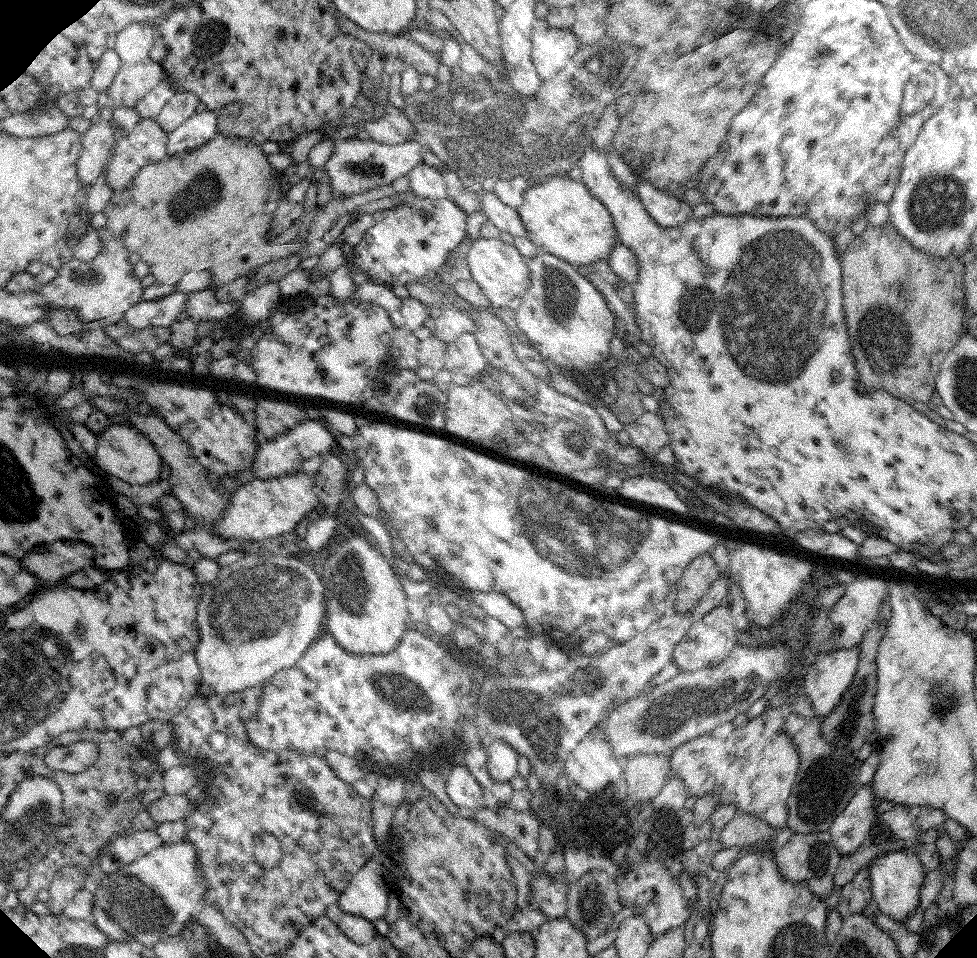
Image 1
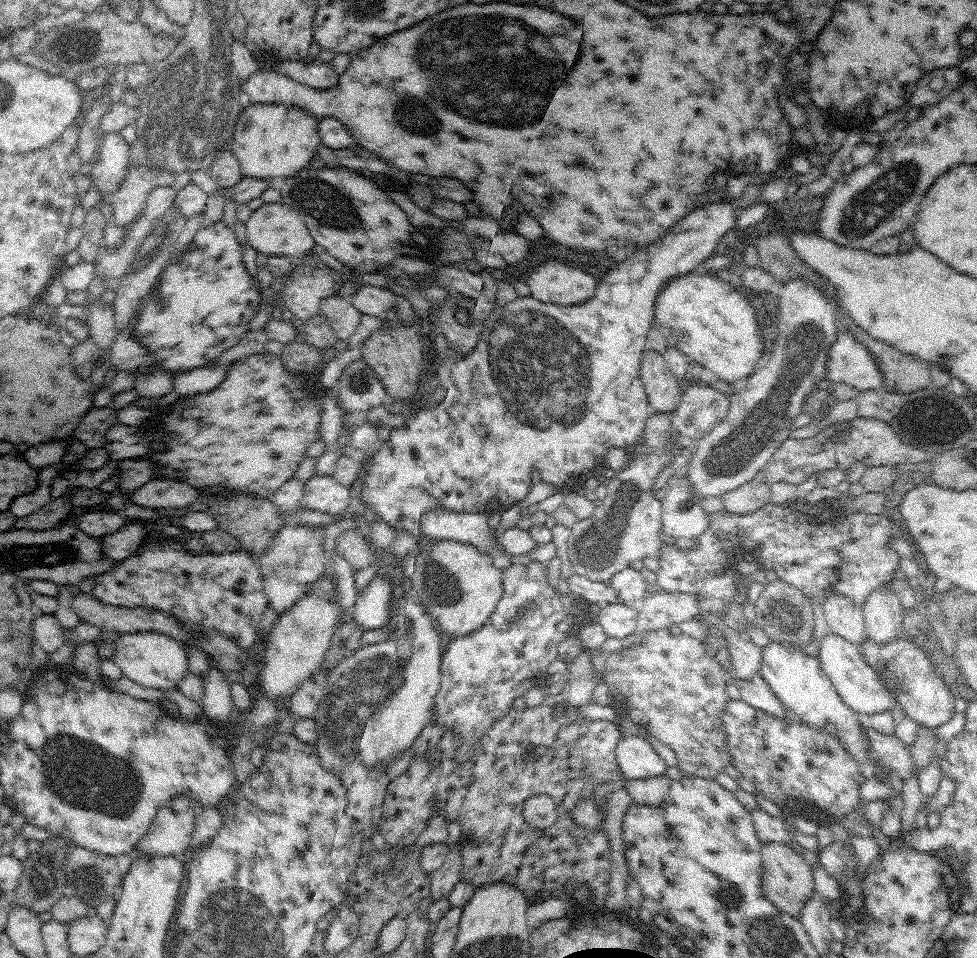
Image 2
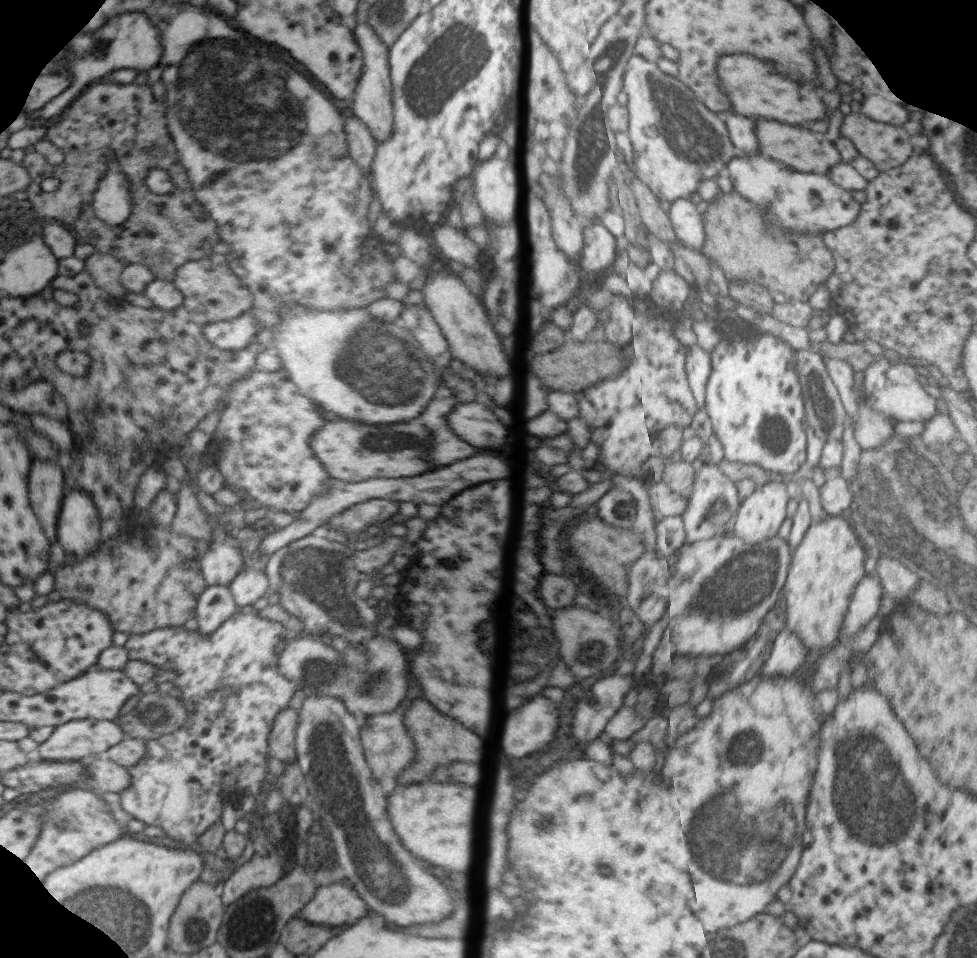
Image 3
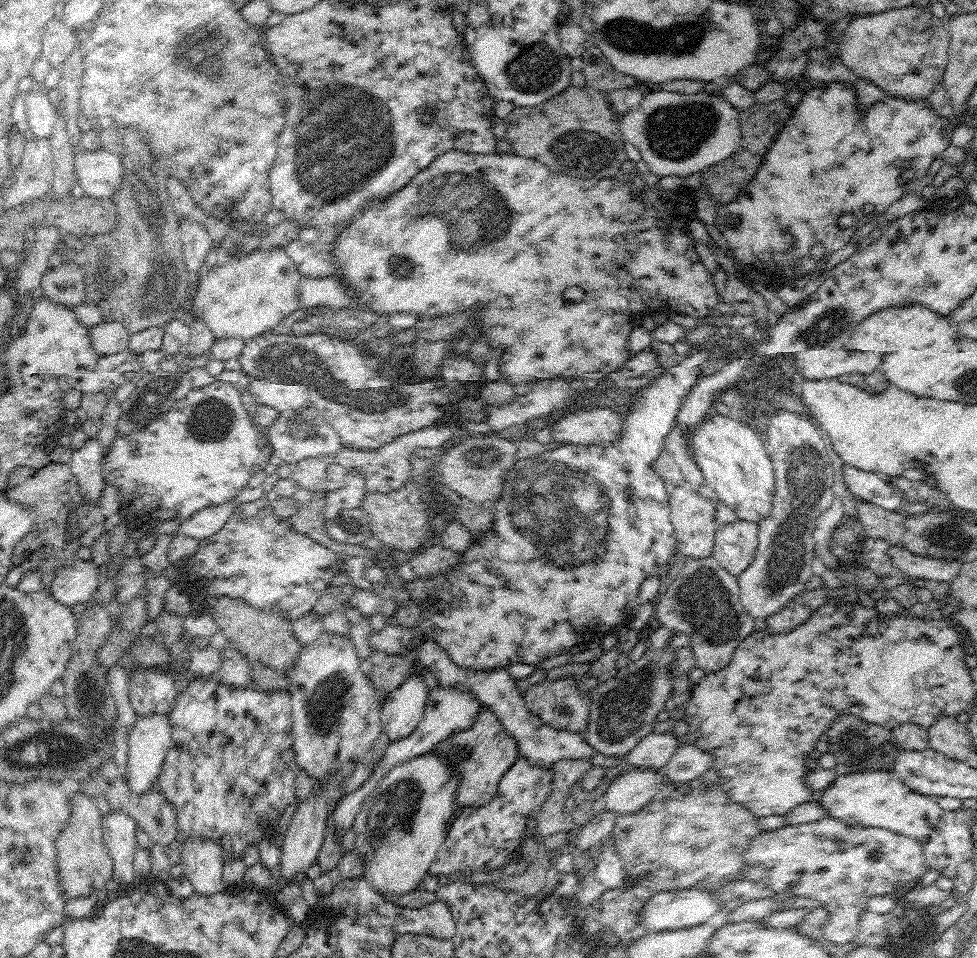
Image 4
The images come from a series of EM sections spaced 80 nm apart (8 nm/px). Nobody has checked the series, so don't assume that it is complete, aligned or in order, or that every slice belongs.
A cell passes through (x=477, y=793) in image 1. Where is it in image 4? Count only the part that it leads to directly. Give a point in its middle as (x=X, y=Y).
(x=631, y=790)

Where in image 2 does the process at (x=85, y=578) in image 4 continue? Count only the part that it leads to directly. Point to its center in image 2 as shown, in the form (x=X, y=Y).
(x=48, y=455)

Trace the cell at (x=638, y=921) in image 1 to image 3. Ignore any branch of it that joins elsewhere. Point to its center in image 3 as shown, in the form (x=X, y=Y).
(x=127, y=753)

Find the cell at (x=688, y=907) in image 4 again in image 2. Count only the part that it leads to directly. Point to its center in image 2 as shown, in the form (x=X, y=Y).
(x=636, y=758)

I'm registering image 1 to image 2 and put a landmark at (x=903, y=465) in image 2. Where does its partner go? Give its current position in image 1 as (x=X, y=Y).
(x=766, y=826)

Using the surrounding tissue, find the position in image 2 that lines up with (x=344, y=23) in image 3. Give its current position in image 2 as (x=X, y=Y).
(x=117, y=914)

